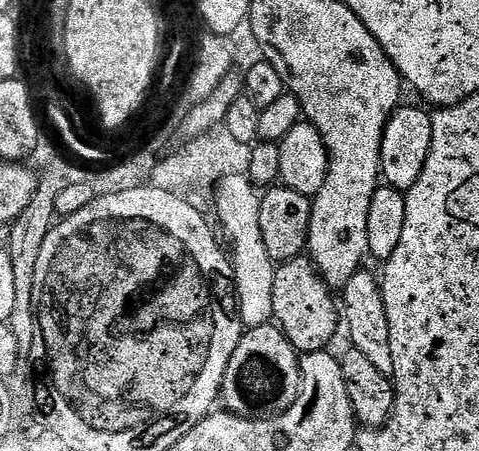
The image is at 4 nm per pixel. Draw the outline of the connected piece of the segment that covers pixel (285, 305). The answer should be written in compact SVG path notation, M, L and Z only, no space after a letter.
M310 258L290 259L275 272L273 281L273 319L283 336L289 340L296 351L321 351L341 327L341 307L333 296L332 288L327 286Z

